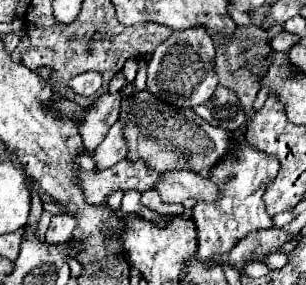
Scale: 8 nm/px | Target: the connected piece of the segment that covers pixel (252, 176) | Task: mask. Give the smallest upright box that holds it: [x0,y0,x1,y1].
[192,136,280,262]

